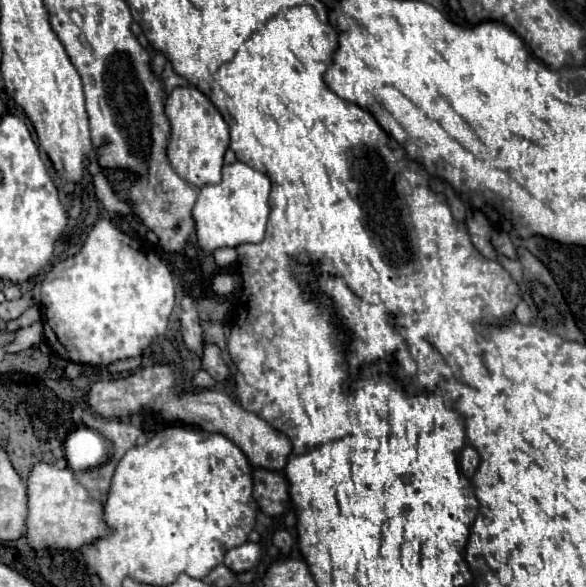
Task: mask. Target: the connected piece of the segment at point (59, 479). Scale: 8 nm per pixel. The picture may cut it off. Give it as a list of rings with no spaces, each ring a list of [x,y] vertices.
[[[38,463],[30,471],[28,479],[28,543],[38,549],[40,555],[52,551],[76,553],[84,545],[92,545],[114,533],[104,521],[104,505],[94,499],[72,477],[72,469],[58,469],[54,465]]]

